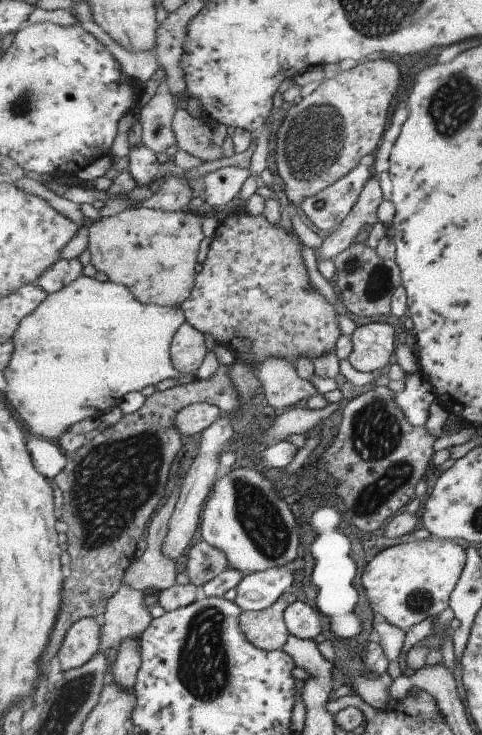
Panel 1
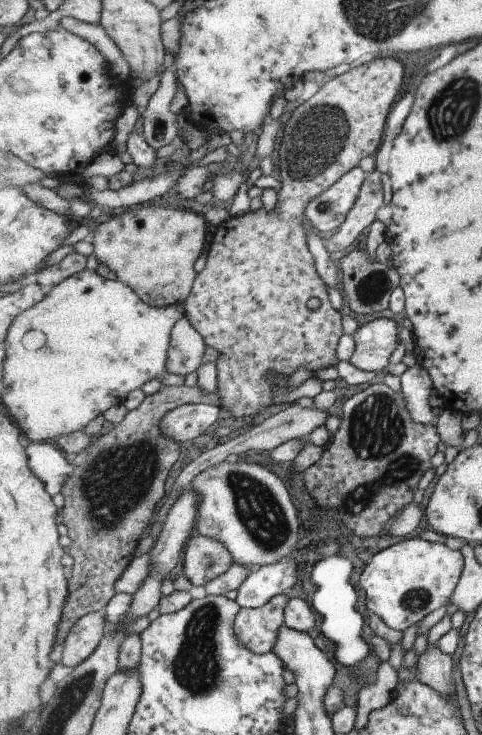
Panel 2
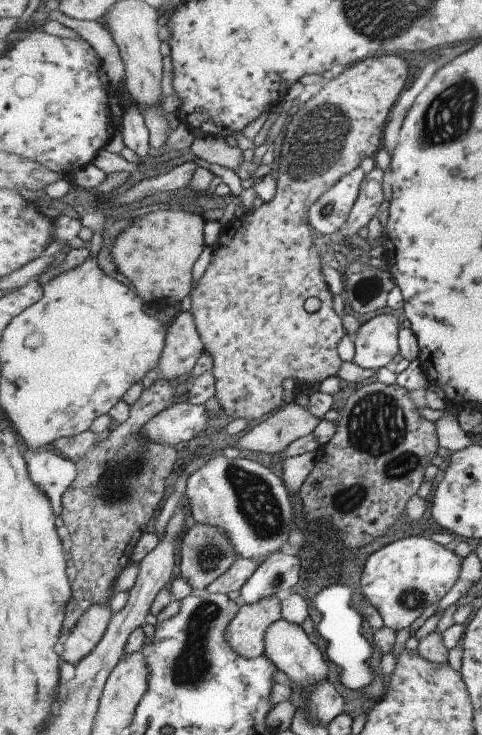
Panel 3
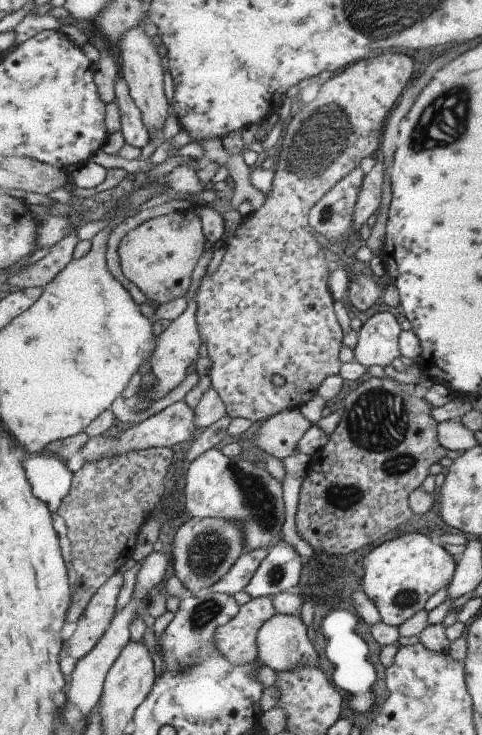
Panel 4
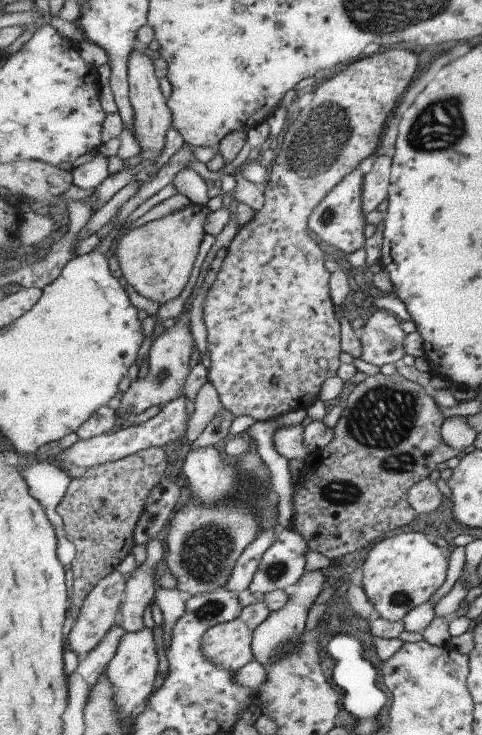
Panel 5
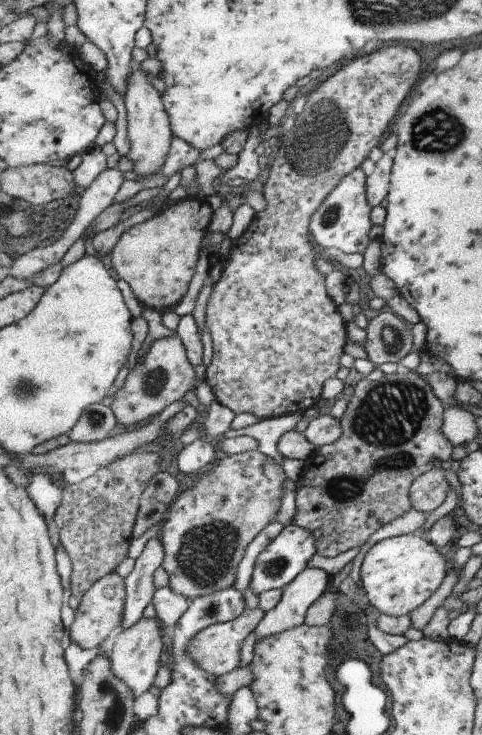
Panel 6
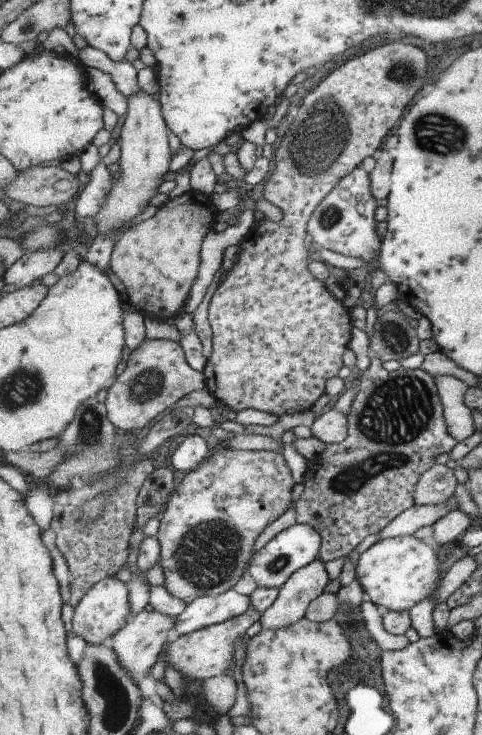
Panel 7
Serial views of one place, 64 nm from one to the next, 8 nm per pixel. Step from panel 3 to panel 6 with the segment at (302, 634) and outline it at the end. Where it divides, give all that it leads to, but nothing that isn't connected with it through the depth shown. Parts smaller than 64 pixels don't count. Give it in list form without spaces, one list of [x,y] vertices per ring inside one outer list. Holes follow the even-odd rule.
[[[307,567],[300,572],[296,579],[283,589],[279,604],[265,613],[260,626],[255,630],[255,642],[305,623],[309,608],[321,598],[330,581],[330,574],[321,568]]]

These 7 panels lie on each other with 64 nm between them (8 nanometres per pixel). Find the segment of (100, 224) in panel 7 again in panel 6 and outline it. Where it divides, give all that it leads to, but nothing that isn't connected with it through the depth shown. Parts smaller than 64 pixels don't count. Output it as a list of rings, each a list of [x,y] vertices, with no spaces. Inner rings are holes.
[[[134,64],[133,74],[129,78],[128,91],[124,96],[127,110],[127,135],[130,149],[125,156],[133,162],[131,171],[138,175],[139,179],[149,178],[162,172],[165,166],[169,148],[171,148],[172,131],[171,118],[164,105],[163,94],[153,88],[153,84],[147,80],[143,70]]]

